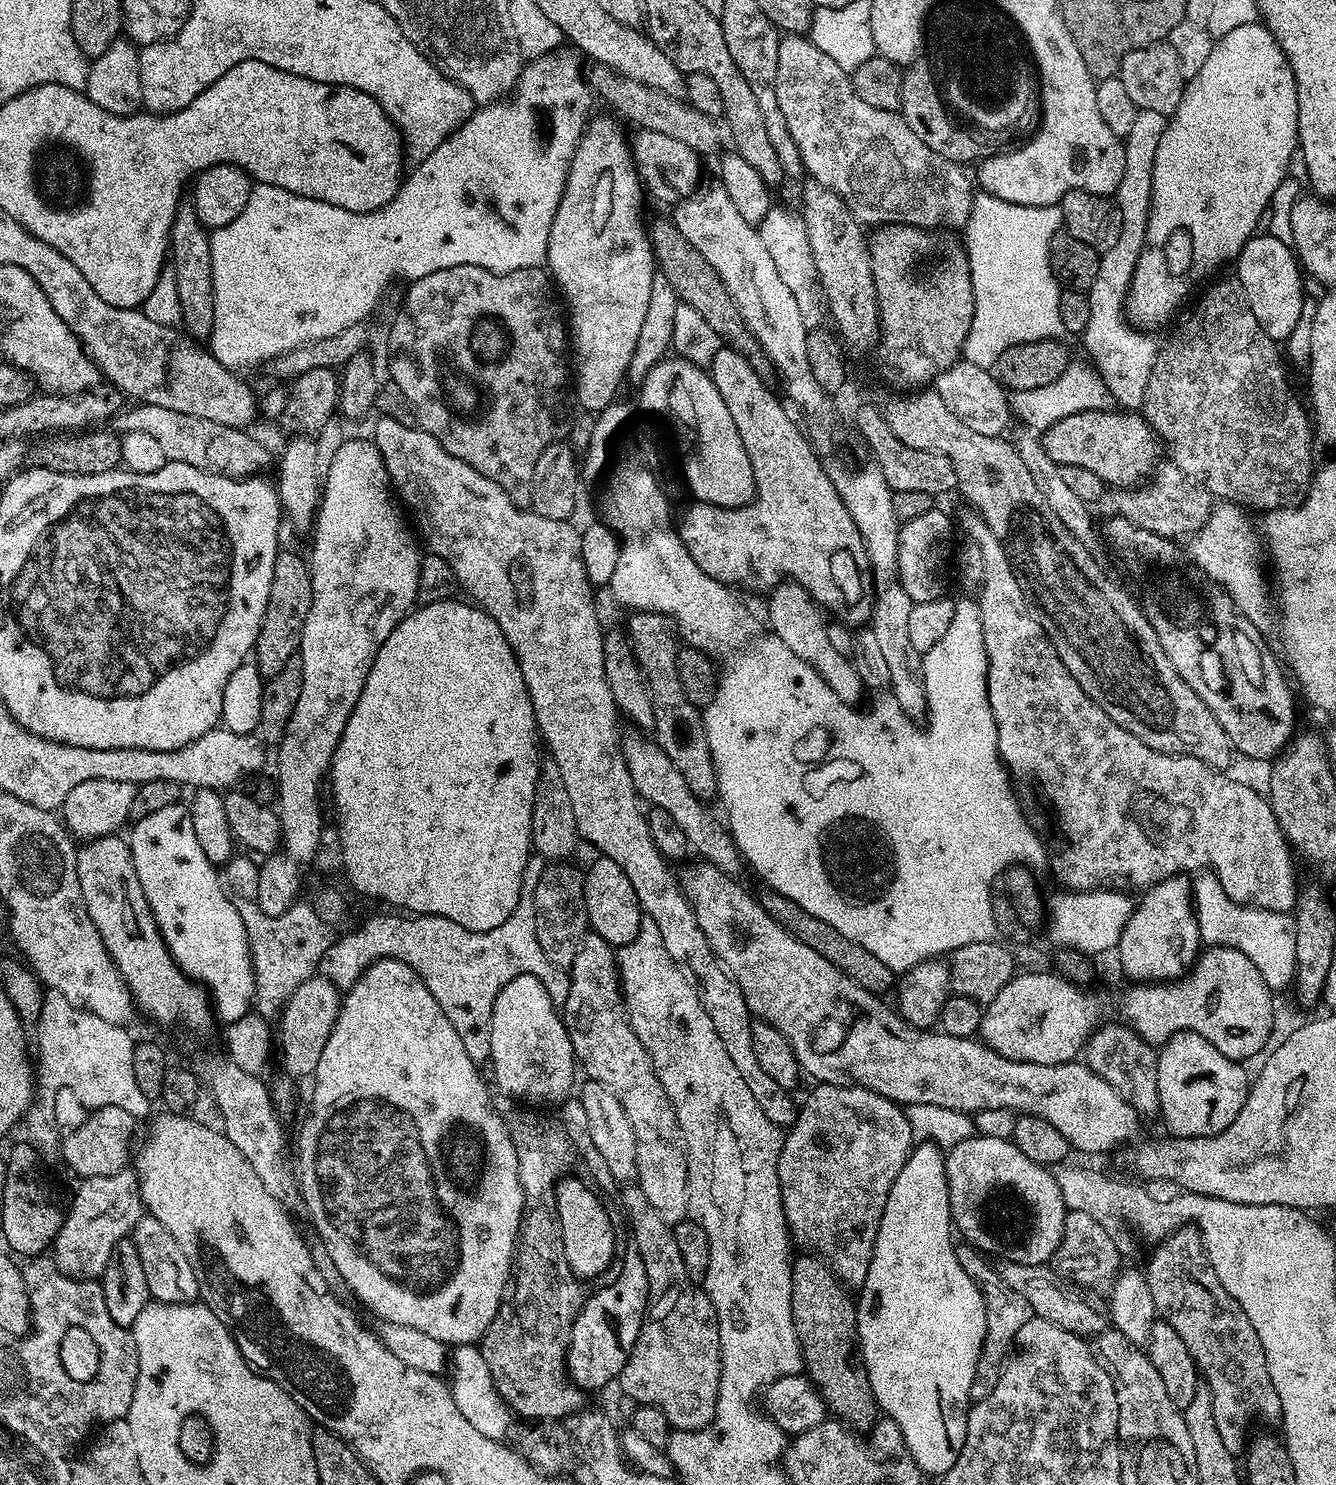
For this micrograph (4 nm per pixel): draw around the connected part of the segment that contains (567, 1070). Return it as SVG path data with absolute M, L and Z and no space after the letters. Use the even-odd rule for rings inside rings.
M522 974L518 978L514 978L510 982L506 982L502 986L502 990L498 994L498 998L494 998L494 1006L492 1017L490 1018L490 1069L492 1068L492 1076L496 1079L496 1084L508 1096L513 1096L514 1099L520 1100L516 1102L528 1102L524 1100L541 1100L544 1104L559 1105L561 1102L569 1099L570 1093L568 1092L577 1083L576 1072L578 1076L578 1061L572 1043L570 1042L570 1034L564 1025L563 1015L558 1011L557 1004L550 998L550 994L546 990L546 986L536 976L530 974Z

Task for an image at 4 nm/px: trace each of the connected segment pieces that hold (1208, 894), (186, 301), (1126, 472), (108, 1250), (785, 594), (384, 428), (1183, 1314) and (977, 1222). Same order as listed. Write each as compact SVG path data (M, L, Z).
M1204 874L1194 884L1194 907L1196 909L1196 921L1200 927L1200 939L1208 946L1223 946L1242 950L1254 966L1258 966L1258 974L1266 982L1266 986L1273 990L1284 988L1293 983L1296 975L1296 925L1291 915L1282 912L1272 912L1268 908L1254 908L1243 904L1235 904L1221 886L1215 875Z
M181 202L174 214L170 237L170 267L174 269L174 282L178 282L178 302L182 302L180 319L183 331L197 342L207 341L214 326L212 237L190 202Z
M1086 410L1043 429L1040 441L1054 463L1083 466L1113 489L1135 488L1147 481L1162 460L1162 441L1136 410Z
M125 1170L118 1174L106 1174L106 1178L83 1178L79 1181L76 1193L72 1196L72 1205L67 1205L64 1225L56 1236L54 1259L61 1272L81 1280L95 1280L103 1277L106 1266L112 1257L112 1251L118 1242L131 1233L137 1220L145 1215L144 1202L140 1198L140 1189L135 1171Z
M781 582L772 589L767 600L768 620L772 623L770 628L774 635L783 644L790 646L790 650L794 650L794 654L798 654L798 658L802 658L804 662L810 662L810 666L814 666L814 670L818 670L818 674L834 690L834 694L838 694L838 698L842 698L842 702L853 706L859 705L861 703L859 700L866 695L862 678L853 661L834 650L827 633L829 621L824 620L825 613L813 600L812 595L801 584Z
M380 416L377 421L376 436L374 435L376 449L382 454L388 479L399 499L406 508L408 503L409 513L412 511L416 515L415 527L418 532L420 527L419 535L422 540L424 535L423 543L426 548L428 543L427 551L450 562L450 570L454 570L457 585L463 591L465 588L473 596L469 597L492 616L494 622L498 622L512 653L516 655L534 710L538 735L547 751L548 748L552 751L552 758L560 771L558 780L562 786L566 786L570 807L574 809L574 822L579 839L583 843L585 840L586 843L593 844L599 855L608 856L618 862L626 872L626 877L630 878L630 883L634 886L643 915L652 920L654 926L658 926L670 958L690 973L700 993L702 1006L706 1014L710 1014L714 1030L718 1030L718 1039L726 1049L726 1054L730 1054L734 1066L738 1066L738 1074L742 1074L750 1094L754 1094L754 1102L758 1102L762 1114L766 1114L770 1122L791 1126L796 1121L797 1101L792 1101L793 1093L789 1089L778 1086L778 1082L774 1082L774 1078L770 1078L770 1074L766 1074L766 1070L758 1066L758 1058L754 1058L752 1037L754 1017L746 1006L746 998L735 978L714 954L710 942L706 942L706 934L702 934L698 926L692 903L680 889L677 873L668 869L671 868L669 861L665 860L652 841L645 809L642 807L640 795L636 793L634 778L630 778L630 770L626 766L622 731L620 732L619 726L616 725L618 709L603 669L606 628L605 625L600 625L600 612L596 609L595 598L592 597L594 585L589 582L586 574L580 545L581 533L578 528L576 532L575 523L542 518L542 514L514 506L514 502L510 502L510 494L506 494L506 490L502 490L498 482L490 482L486 474L478 474L478 470L474 470L474 466L466 466L462 458L446 454L439 442L422 429L402 426L402 422L394 422L394 418L385 416Z
M1195 1226L1177 1228L1172 1235L1157 1243L1152 1250L1152 1257L1149 1258L1148 1265L1143 1265L1142 1271L1146 1282L1150 1282L1150 1295L1154 1297L1156 1315L1170 1326L1174 1326L1178 1334L1182 1334L1182 1342L1186 1342L1186 1350L1190 1350L1190 1354L1196 1359L1203 1387L1212 1391L1214 1422L1218 1425L1218 1434L1221 1435L1226 1450L1234 1454L1243 1453L1246 1448L1244 1431L1247 1430L1251 1420L1264 1419L1266 1423L1276 1425L1279 1425L1282 1420L1278 1390L1274 1390L1274 1382L1266 1366L1266 1354L1262 1350L1262 1342L1254 1326L1250 1326L1250 1318L1246 1318L1242 1306L1238 1306L1238 1302L1230 1298L1226 1286L1218 1282L1218 1274L1214 1274L1210 1266L1210 1258L1204 1249L1199 1228Z
M979 1134L947 1149L944 1165L955 1231L959 1235L961 1232L963 1239L973 1248L979 1248L989 1257L1000 1256L1001 1261L1009 1260L1026 1266L1048 1264L1055 1257L1062 1242L1064 1219L1068 1217L1069 1210L1065 1207L1055 1175L1045 1165L1035 1164L1026 1158L1026 1154L1022 1154L1022 1150L1018 1150L1011 1140Z

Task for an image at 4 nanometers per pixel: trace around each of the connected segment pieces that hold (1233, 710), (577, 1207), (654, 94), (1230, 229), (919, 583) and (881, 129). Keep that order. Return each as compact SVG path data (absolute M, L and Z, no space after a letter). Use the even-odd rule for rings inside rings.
M1112 514L1102 524L1102 536L1106 544L1108 540L1109 546L1116 551L1116 556L1124 563L1125 570L1136 579L1142 594L1141 607L1150 624L1154 626L1162 650L1174 670L1184 679L1184 683L1195 688L1198 698L1202 698L1202 702L1210 706L1210 714L1214 714L1218 726L1226 730L1226 738L1230 738L1233 749L1239 755L1241 752L1252 760L1265 762L1279 756L1294 735L1292 723L1296 720L1296 700L1292 697L1293 685L1281 661L1278 658L1277 661L1268 648L1258 628L1260 626L1236 607L1229 593L1213 577L1208 577L1192 564L1187 551L1176 546L1173 539L1136 528L1134 522L1119 514Z
M567 1176L564 1177L559 1181L559 1183L556 1184L555 1188L555 1206L557 1210L559 1211L559 1228L562 1230L562 1240L563 1240L563 1253L566 1255L566 1262L567 1265L570 1266L571 1272L578 1277L582 1282L588 1282L588 1279L594 1278L602 1273L604 1273L608 1266L611 1264L613 1258L614 1258L614 1252L618 1250L618 1244L616 1248L616 1234L614 1232L614 1226L612 1224L612 1220L605 1208L605 1206L602 1204L601 1200L596 1196L598 1195L595 1192L595 1189L589 1185L589 1183L585 1180L582 1181L578 1178L574 1178L575 1176Z
M595 65L589 70L586 79L589 88L600 99L600 97L618 113L626 122L627 120L636 124L642 130L654 130L655 133L669 135L678 142L683 142L690 146L701 156L707 156L717 150L720 136L715 126L717 124L711 117L694 110L679 97L662 94L644 83L636 82L626 78L620 73L604 65ZM627 119L627 120L626 120Z
M1263 23L1238 26L1238 30L1230 30L1230 34L1219 37L1210 50L1210 58L1206 58L1202 70L1194 74L1184 85L1184 93L1178 102L1175 112L1168 117L1168 125L1162 134L1162 142L1158 142L1158 154L1154 154L1154 176L1152 178L1152 205L1148 215L1148 229L1144 249L1136 263L1136 270L1131 286L1128 288L1128 314L1137 325L1144 330L1152 330L1155 324L1164 324L1168 315L1187 298L1192 292L1192 287L1199 280L1204 280L1215 268L1220 268L1224 263L1235 261L1246 242L1257 231L1260 219L1265 219L1269 211L1269 204L1274 190L1278 184L1289 175L1288 167L1292 164L1292 156L1297 155L1298 141L1298 94L1294 74L1290 70L1290 62L1286 54L1278 46L1274 34L1264 27Z
M932 507L929 512L922 514L922 518L914 518L910 522L900 525L900 541L898 542L898 566L900 567L900 581L906 590L906 594L910 594L913 604L921 604L922 602L930 602L931 600L941 599L945 595L944 587L948 584L948 562L950 566L950 556L948 560L948 547L952 544L952 520L944 512L939 512L939 507Z
M781 35L780 45L778 46L776 93L778 94L778 106L782 106L782 114L786 118L786 126L790 126L790 138L794 138L794 142L802 154L805 173L811 179L817 180L822 186L826 186L829 192L838 194L842 198L842 202L846 202L846 206L852 211L854 218L860 221L861 225L909 224L915 228L925 230L933 230L932 228L938 227L943 220L948 220L948 224L952 228L963 229L967 225L972 213L972 197L974 195L973 181L970 179L970 176L970 181L968 181L968 176L964 173L967 171L959 164L936 156L934 150L930 150L930 146L926 146L926 142L922 142L922 138L918 138L918 134L914 134L914 130L910 130L910 126L906 126L906 122L899 111L887 112L886 110L878 110L874 106L862 102L862 98L858 98L858 94L854 90L849 73L845 72L842 66L838 66L838 62L834 62L834 58L829 58L827 54L822 54L822 50L818 50L818 46L814 46L807 35Z

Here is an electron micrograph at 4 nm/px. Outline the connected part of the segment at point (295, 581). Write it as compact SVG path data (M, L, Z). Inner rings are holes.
M287 550L277 552L274 562L274 582L270 582L270 598L266 602L266 614L262 618L262 626L254 649L254 663L260 669L261 676L267 678L278 674L278 670L282 670L282 666L286 666L288 659L297 655L300 646L300 631L306 622L306 614L310 614L311 601L312 569L309 561L305 557L303 560L296 552L287 552Z

